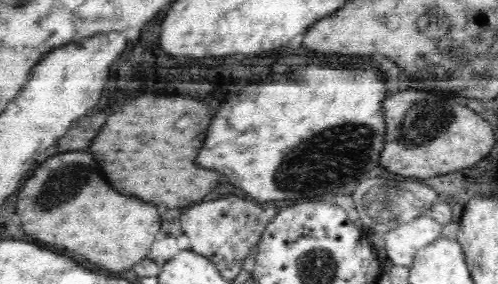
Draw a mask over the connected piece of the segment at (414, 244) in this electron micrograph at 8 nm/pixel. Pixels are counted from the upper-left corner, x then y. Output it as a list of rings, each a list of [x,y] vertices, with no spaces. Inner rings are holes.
[[[424,215],[392,229],[382,235],[388,259],[393,265],[412,266],[419,250],[442,238],[442,228],[433,218]]]

